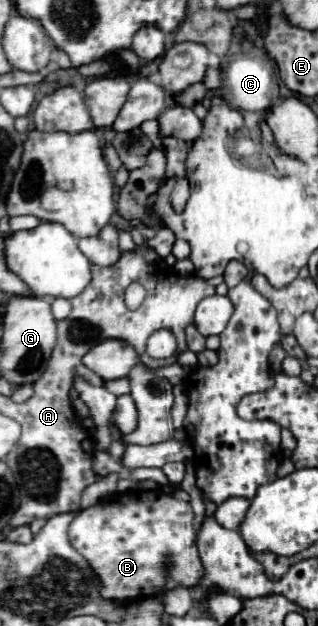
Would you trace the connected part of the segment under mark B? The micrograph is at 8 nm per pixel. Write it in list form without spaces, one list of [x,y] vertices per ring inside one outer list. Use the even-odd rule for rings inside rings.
[[[156,489],[156,491],[126,491],[112,497],[102,499],[100,503],[84,509],[72,523],[70,523],[70,543],[72,547],[88,561],[94,573],[100,579],[100,595],[114,603],[138,601],[152,597],[156,591],[169,591],[178,585],[194,587],[202,577],[204,568],[200,561],[196,540],[197,535],[192,529],[194,514],[190,503],[178,501],[176,497]],[[170,561],[173,568],[164,572],[164,562]]]

